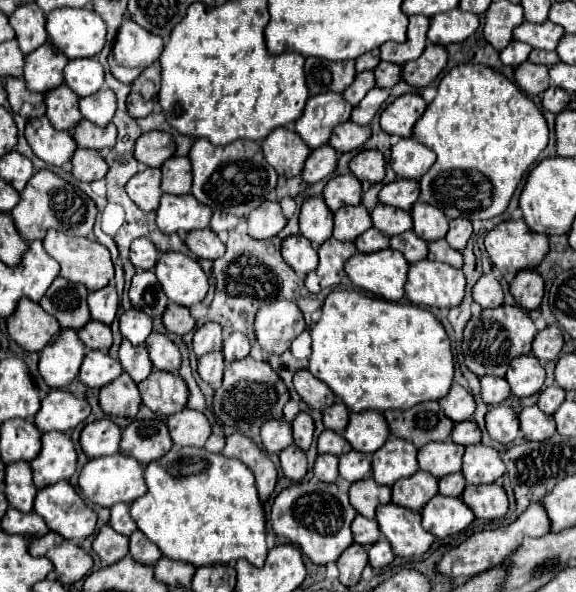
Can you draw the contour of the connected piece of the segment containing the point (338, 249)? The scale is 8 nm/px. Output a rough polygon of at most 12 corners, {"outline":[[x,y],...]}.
{"outline":[[326,240],[320,262],[304,280],[316,294],[338,286],[344,262],[356,254],[354,242]]}

